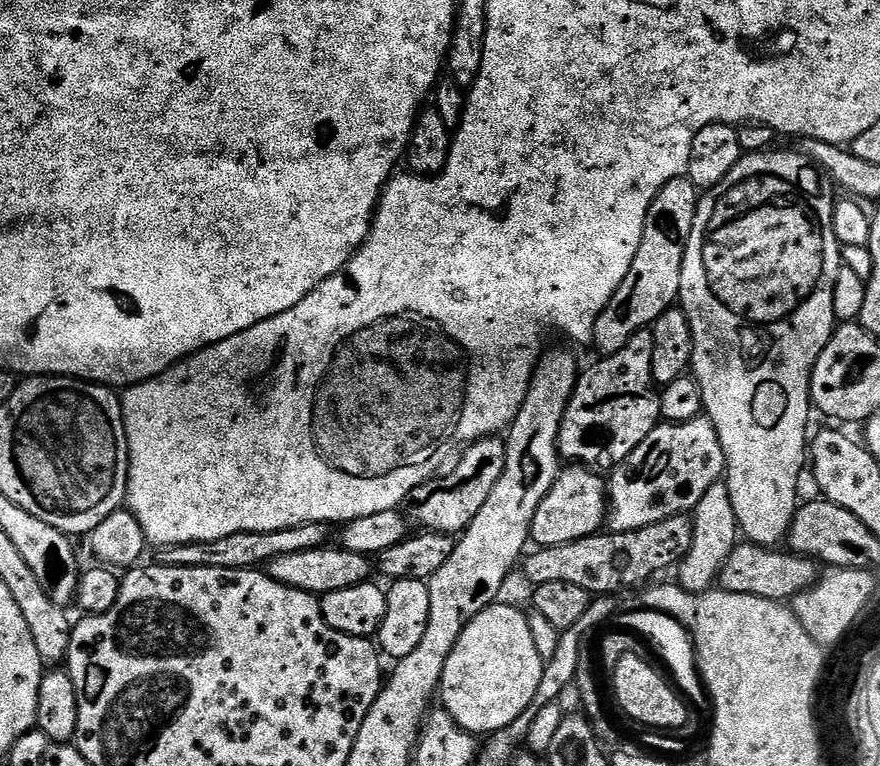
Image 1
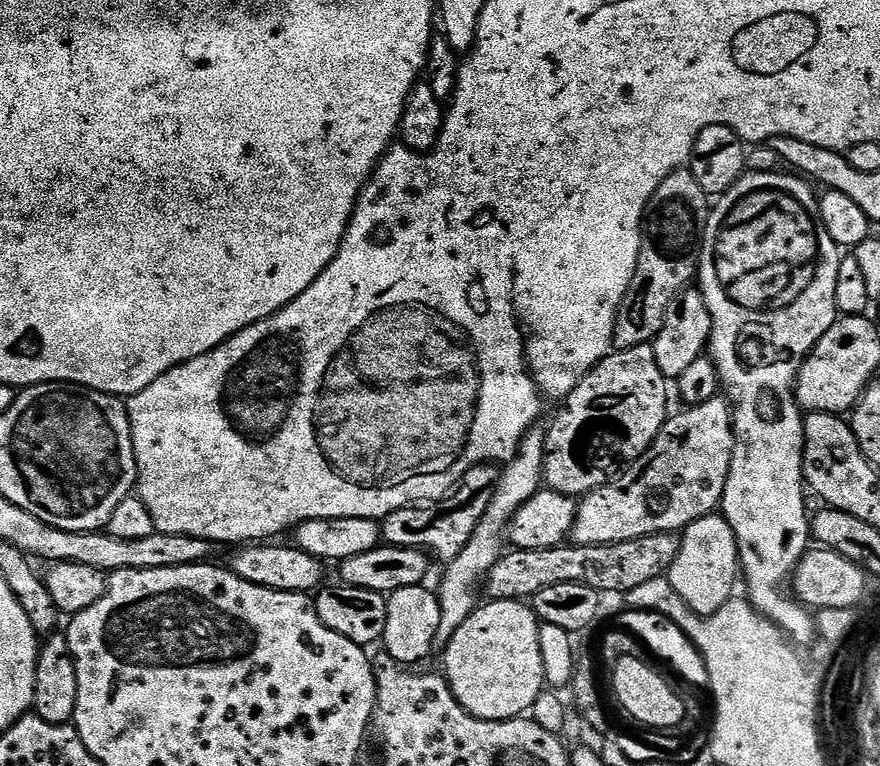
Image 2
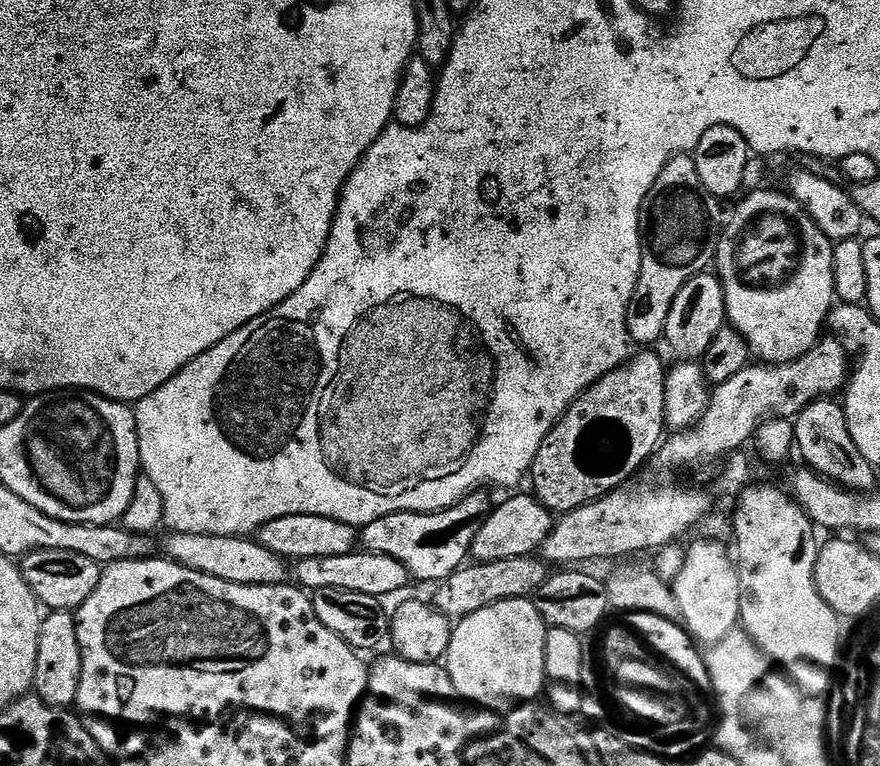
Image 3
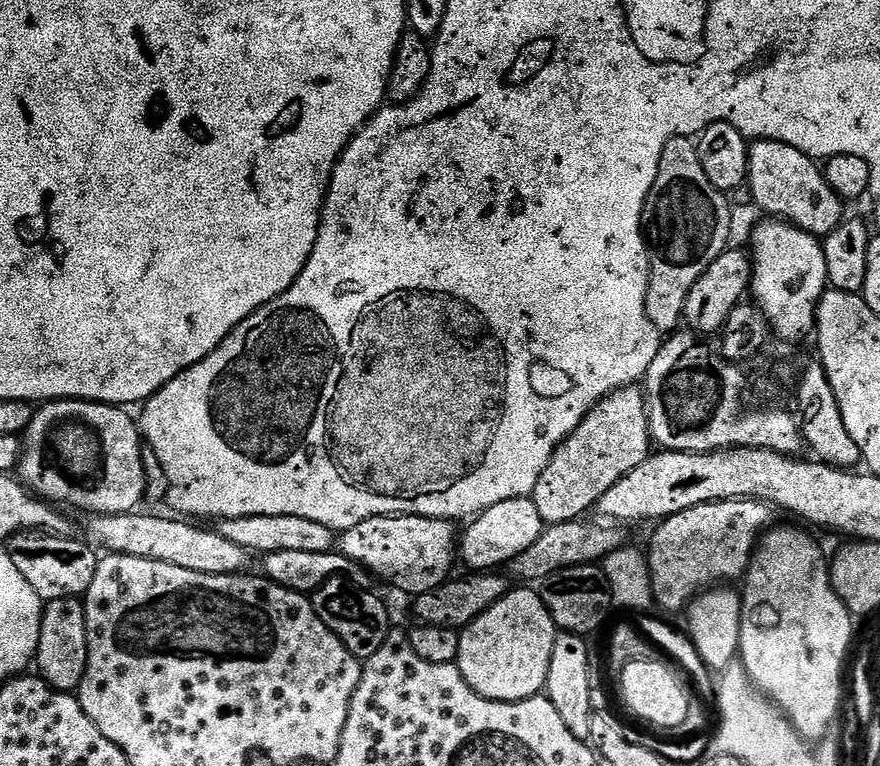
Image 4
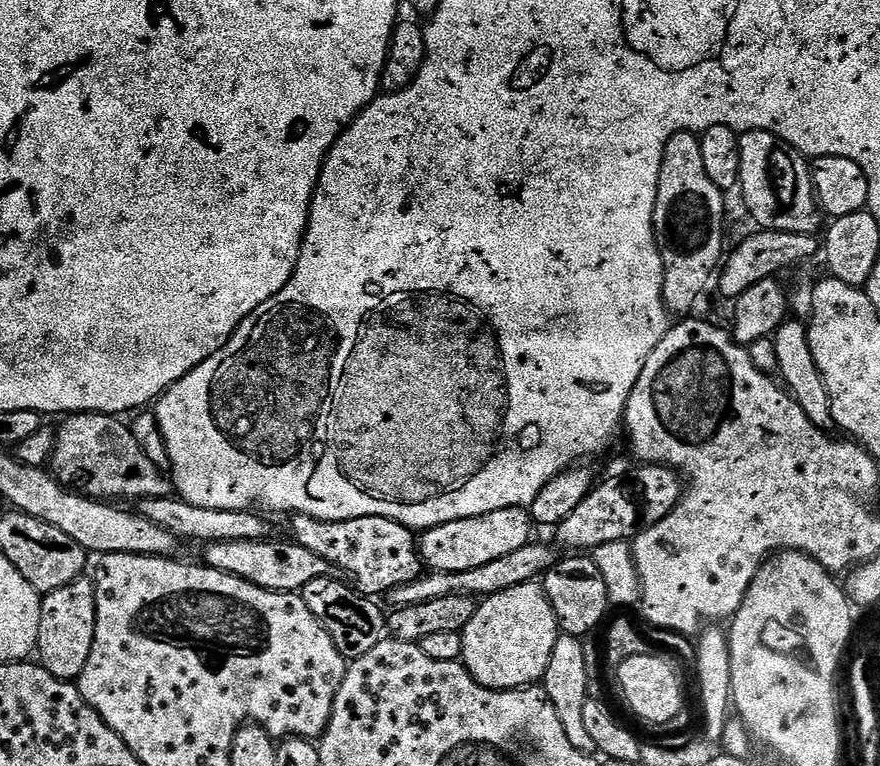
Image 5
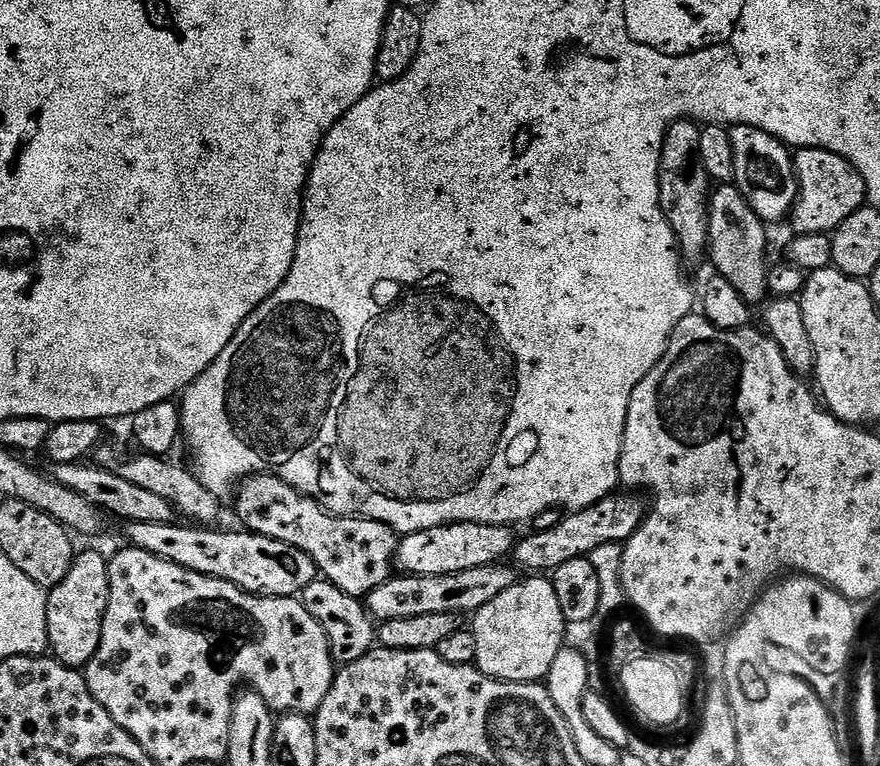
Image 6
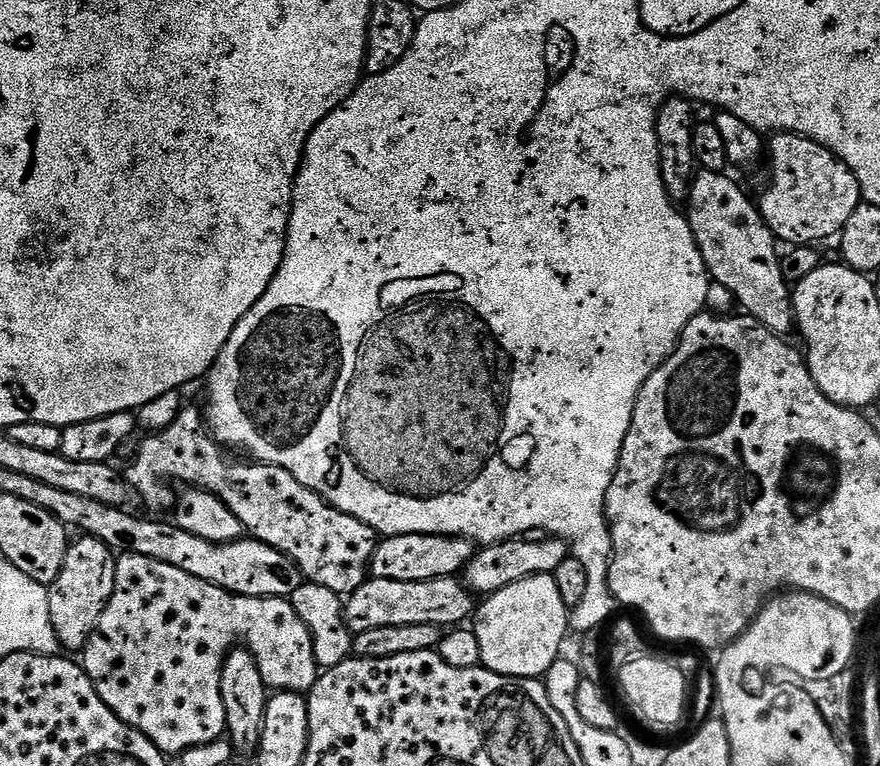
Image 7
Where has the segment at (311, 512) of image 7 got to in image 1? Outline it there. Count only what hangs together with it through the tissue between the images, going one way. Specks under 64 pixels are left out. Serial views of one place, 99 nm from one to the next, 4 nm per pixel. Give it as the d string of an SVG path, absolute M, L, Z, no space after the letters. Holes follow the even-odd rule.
M499 435L475 440L459 453L451 468L452 473L449 476L441 475L439 478L427 480L408 495L402 511L409 525L417 524L417 529L430 532L463 533L470 526L470 522L474 522L474 514L482 510L486 498L490 498L490 490L494 490L498 478L502 478L506 470L506 443Z

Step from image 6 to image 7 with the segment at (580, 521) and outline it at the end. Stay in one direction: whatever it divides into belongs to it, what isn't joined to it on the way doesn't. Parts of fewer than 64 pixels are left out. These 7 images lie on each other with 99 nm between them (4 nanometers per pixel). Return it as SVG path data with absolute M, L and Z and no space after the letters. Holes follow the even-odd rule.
M523 538L500 540L497 544L481 547L473 555L471 562L464 568L462 579L469 592L487 598L514 582L522 582L531 576L550 576L556 573L558 566L569 559L570 545L567 540L549 538L542 542L526 542Z

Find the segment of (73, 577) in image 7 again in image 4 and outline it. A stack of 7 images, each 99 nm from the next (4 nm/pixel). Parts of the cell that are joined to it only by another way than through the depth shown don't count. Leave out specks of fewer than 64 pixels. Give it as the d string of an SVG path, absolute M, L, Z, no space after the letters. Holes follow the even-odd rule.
M67 596L47 601L42 614L38 650L34 661L35 671L50 687L58 689L59 692L75 693L86 674L87 661L88 635L83 599Z

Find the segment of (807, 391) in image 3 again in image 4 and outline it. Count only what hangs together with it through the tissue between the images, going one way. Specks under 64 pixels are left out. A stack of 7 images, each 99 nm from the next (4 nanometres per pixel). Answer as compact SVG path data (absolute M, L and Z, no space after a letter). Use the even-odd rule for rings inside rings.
M583 519L550 524L544 529L544 533L530 546L530 550L522 550L518 558L514 558L510 565L513 577L517 576L520 582L538 582L546 578L546 574L554 574L563 568L570 566L582 566L583 564L599 565L611 552L617 552L625 543L624 536L616 526L600 524L584 524ZM608 527L608 528L603 528ZM617 528L617 529L616 529ZM532 580L532 581L528 581Z

